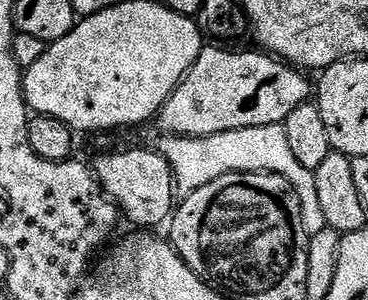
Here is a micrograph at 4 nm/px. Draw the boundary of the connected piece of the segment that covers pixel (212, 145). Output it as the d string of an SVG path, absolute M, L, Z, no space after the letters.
M282 125L245 127L237 131L214 133L208 137L163 135L160 138L157 151L173 171L176 194L192 193L205 187L205 183L213 183L213 179L221 179L221 175L230 173L280 173L295 189L308 234L328 228L325 215L321 212L321 202L317 199L314 172L297 163L293 150L289 148L289 135L285 135Z

